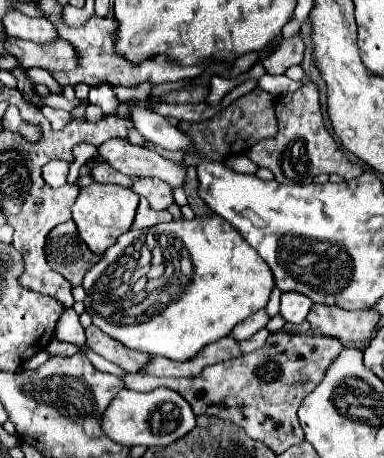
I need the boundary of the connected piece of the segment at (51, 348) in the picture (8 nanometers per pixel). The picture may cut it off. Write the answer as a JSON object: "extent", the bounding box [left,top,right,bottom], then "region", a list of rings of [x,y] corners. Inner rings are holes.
{"extent":[46,340,78,356],"region":[[[52,340],[46,350],[50,354],[56,354],[56,356],[72,356],[78,352],[78,348],[74,344],[68,344],[68,342],[58,342],[58,340]]]}

